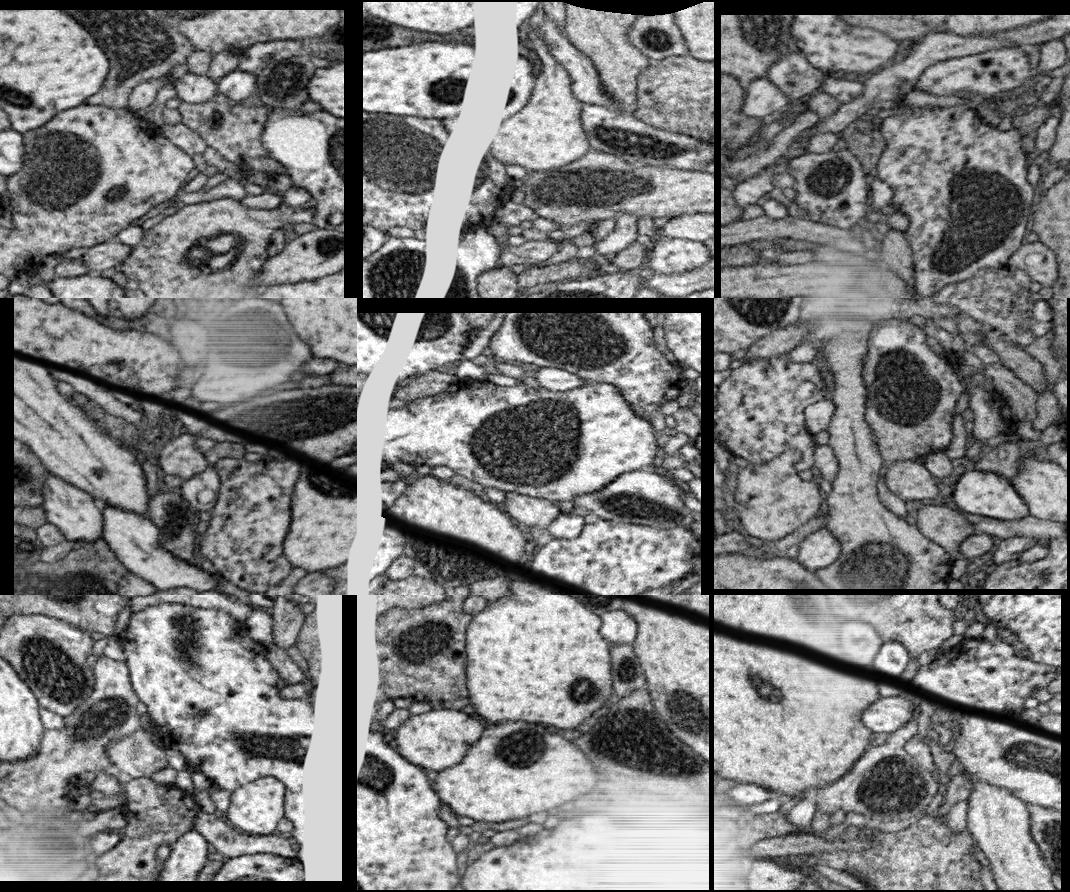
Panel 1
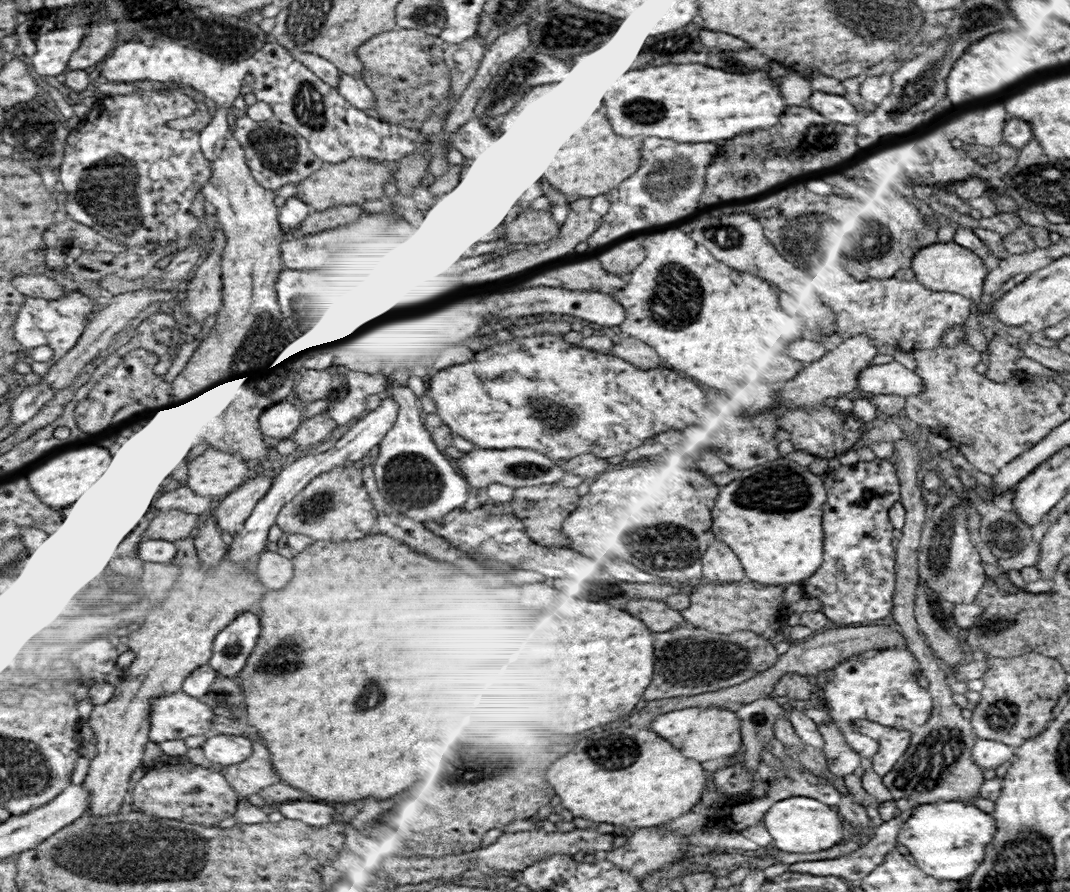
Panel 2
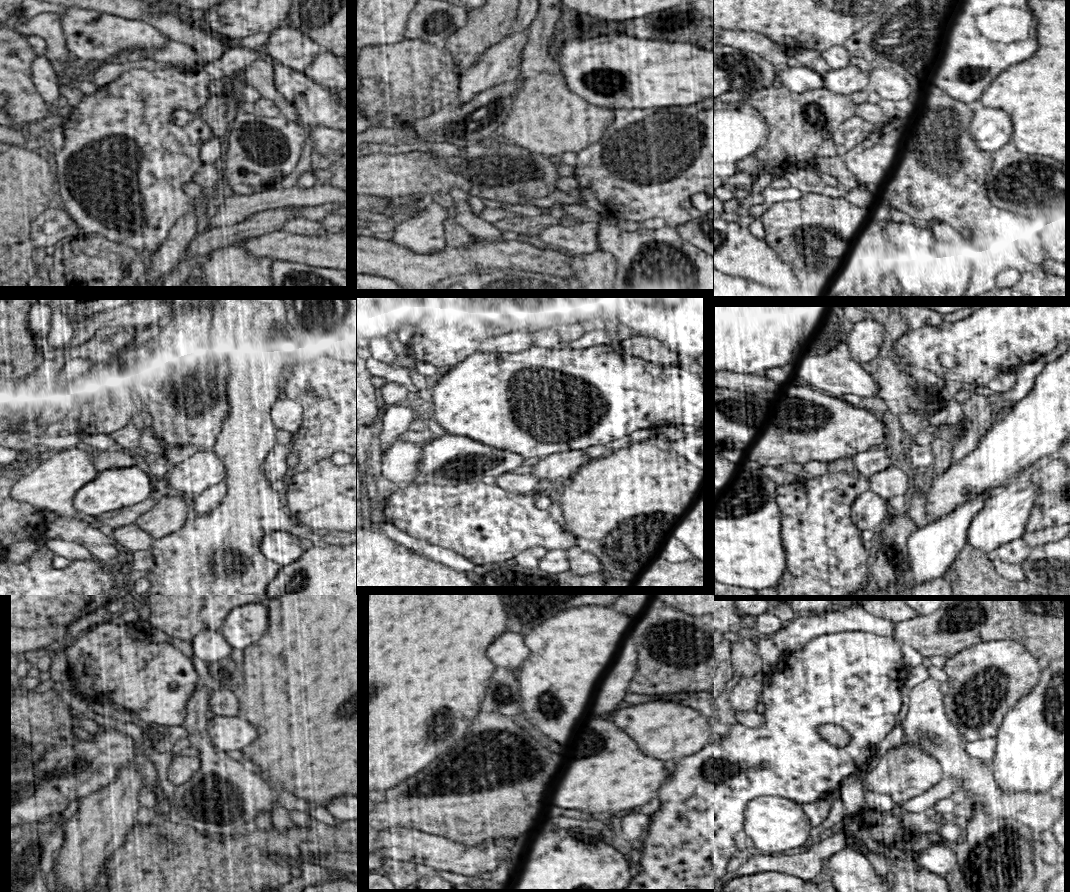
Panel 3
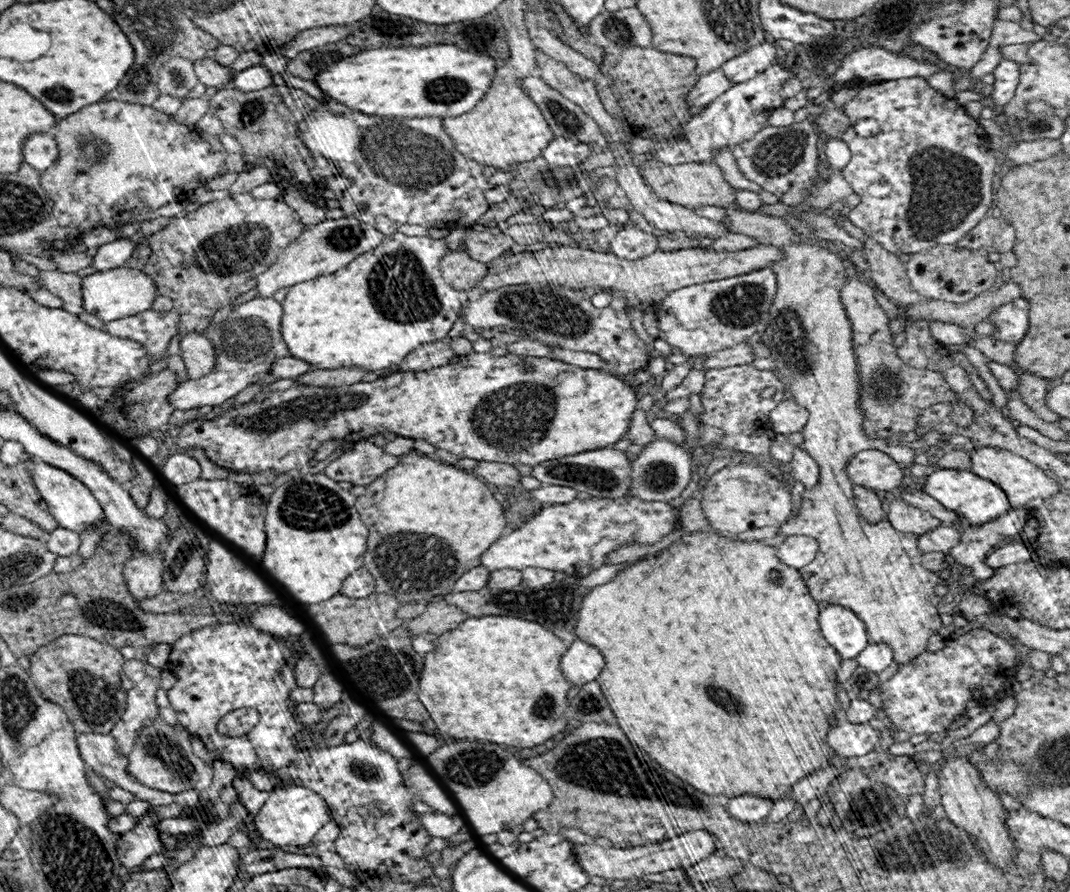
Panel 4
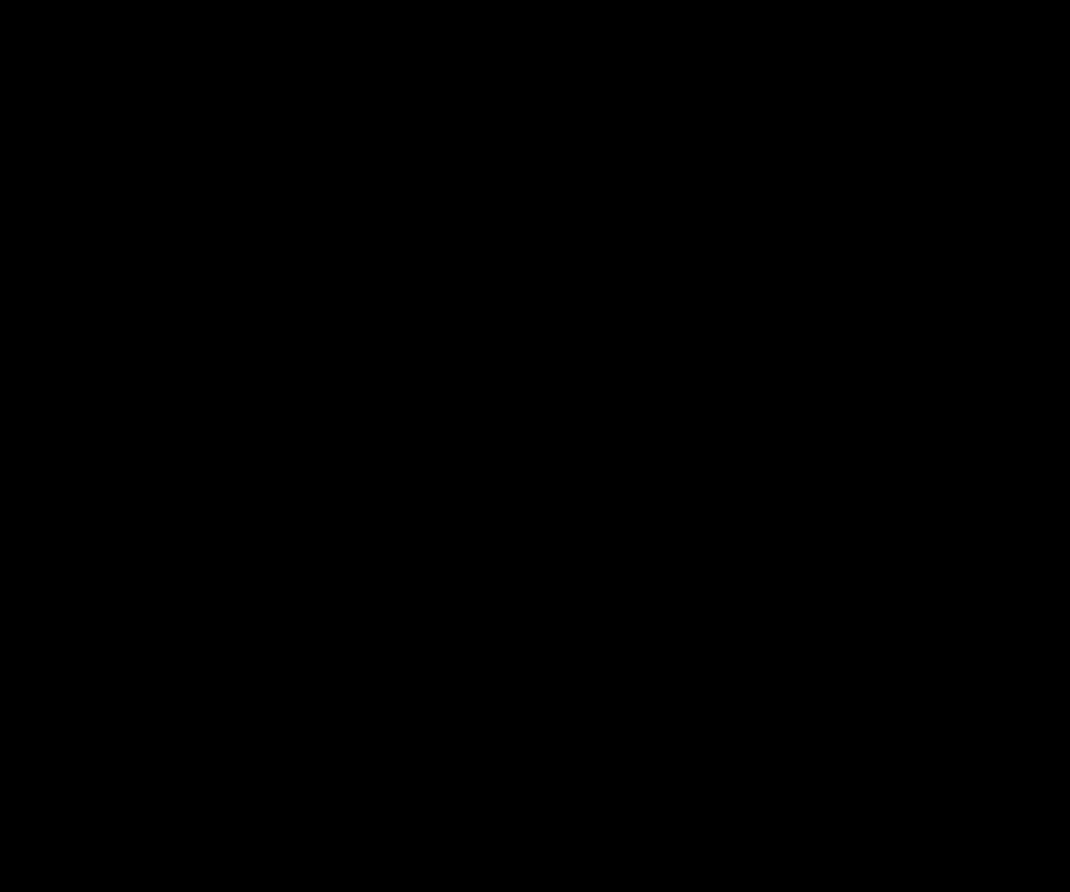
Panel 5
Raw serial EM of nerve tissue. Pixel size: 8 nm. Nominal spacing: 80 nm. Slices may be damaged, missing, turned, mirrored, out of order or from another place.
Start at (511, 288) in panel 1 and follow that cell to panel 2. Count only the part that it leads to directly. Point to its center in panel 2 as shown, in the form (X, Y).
(621, 258)

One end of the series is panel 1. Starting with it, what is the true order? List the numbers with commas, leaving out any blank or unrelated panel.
1, 3, 4, 2

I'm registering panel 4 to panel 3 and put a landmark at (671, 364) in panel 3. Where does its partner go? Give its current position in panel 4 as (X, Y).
(404, 373)

